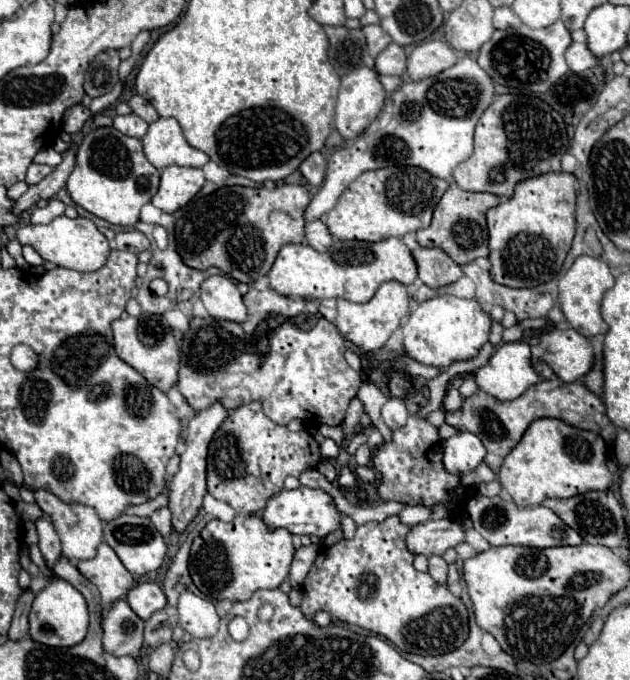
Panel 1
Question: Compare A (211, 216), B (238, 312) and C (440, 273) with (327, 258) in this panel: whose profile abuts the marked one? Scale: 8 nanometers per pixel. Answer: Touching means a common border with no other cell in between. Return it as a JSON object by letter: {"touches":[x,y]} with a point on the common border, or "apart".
{"A":{"touches":[278,253]},"B":"apart","C":{"touches":[415,264]}}

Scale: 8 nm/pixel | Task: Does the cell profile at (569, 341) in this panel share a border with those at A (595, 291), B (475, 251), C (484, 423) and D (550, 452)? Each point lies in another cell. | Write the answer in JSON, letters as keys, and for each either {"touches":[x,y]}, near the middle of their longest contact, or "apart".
{"A":{"touches":[578,331]},"B":"apart","C":{"touches":[565,382]},"D":"apart"}

